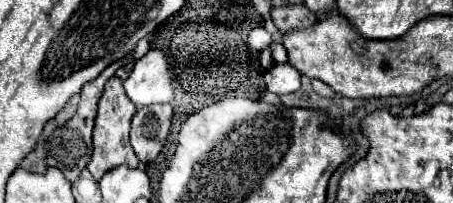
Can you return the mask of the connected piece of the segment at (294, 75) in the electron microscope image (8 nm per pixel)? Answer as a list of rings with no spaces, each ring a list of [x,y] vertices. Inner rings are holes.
[[[273,65],[265,73],[265,85],[271,93],[285,95],[301,87],[301,73],[291,65]]]

